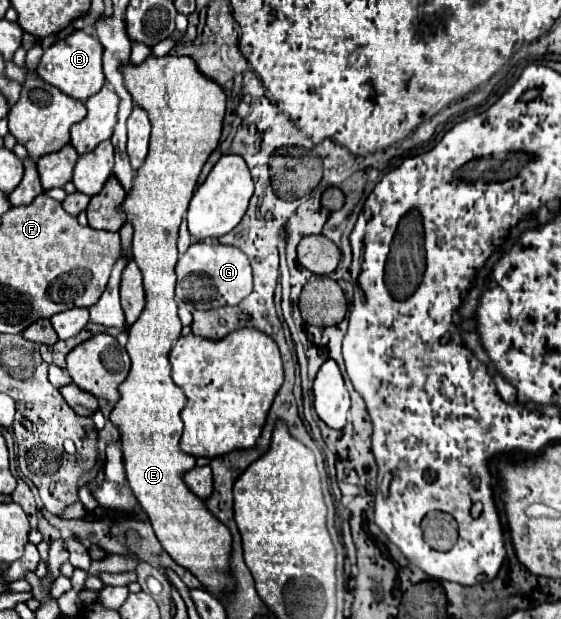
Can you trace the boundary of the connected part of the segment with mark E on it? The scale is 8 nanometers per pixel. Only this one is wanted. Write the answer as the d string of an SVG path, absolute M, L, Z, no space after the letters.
M149 56L139 66L125 66L123 70L125 88L141 106L151 120L151 144L149 144L149 156L139 172L135 172L133 190L123 202L123 210L127 212L127 218L131 214L131 224L135 228L133 234L133 260L137 262L141 274L143 274L143 286L145 286L145 310L141 312L139 320L129 328L129 342L127 352L131 358L131 372L127 380L119 386L121 400L117 402L115 410L111 412L111 420L121 430L121 448L123 448L123 464L127 472L127 482L135 494L135 498L141 504L141 510L147 514L147 518L153 524L155 536L161 542L163 550L185 570L189 570L203 588L217 596L227 598L235 592L235 578L231 574L229 556L231 556L231 532L229 528L219 522L209 508L205 506L205 500L197 498L183 482L185 472L195 468L195 458L185 454L179 448L179 438L183 430L181 410L185 406L185 394L181 394L181 388L175 386L171 380L171 362L169 352L177 338L181 336L181 322L177 316L177 302L175 302L175 264L177 264L177 230L183 220L183 214L187 212L189 200L193 196L199 172L209 158L209 154L217 148L219 136L221 136L221 124L225 116L225 94L223 90L209 78L205 78L195 62L187 56L163 56L153 58Z

